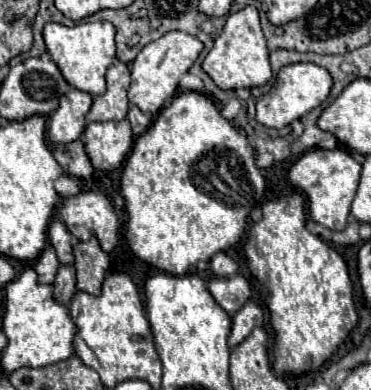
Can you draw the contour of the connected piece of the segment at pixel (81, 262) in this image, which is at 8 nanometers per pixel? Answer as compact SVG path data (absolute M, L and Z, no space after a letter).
M97 238L87 242L77 242L73 248L75 272L77 272L77 290L83 290L91 296L101 294L101 284L109 268L109 256L101 250Z

